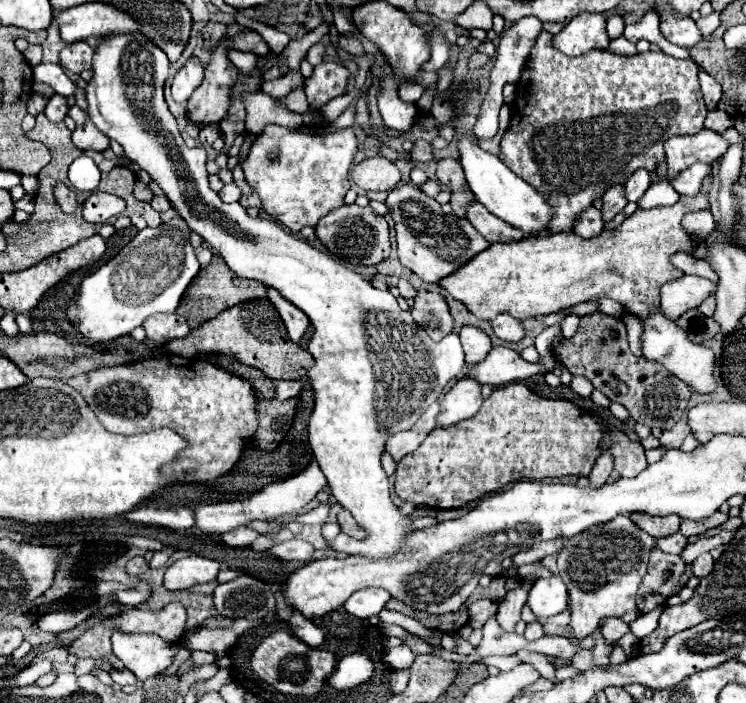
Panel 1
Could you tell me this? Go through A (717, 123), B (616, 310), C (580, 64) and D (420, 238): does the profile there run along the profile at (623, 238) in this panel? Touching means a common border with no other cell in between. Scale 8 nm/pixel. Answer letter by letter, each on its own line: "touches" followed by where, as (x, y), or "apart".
A: apart
B: touches (614, 299)
C: touches (560, 232)
D: touches (463, 265)

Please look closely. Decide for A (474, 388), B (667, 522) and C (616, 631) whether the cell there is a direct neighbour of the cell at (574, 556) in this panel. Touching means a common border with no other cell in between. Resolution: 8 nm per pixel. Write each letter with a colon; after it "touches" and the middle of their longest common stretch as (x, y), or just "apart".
A: apart
B: touches (642, 528)
C: touches (612, 617)

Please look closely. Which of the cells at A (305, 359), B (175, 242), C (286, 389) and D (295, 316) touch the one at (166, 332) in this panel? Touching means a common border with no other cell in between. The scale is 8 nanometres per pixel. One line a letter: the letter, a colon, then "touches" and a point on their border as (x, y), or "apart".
A: touches (176, 338)
B: touches (157, 313)
C: apart
D: apart

